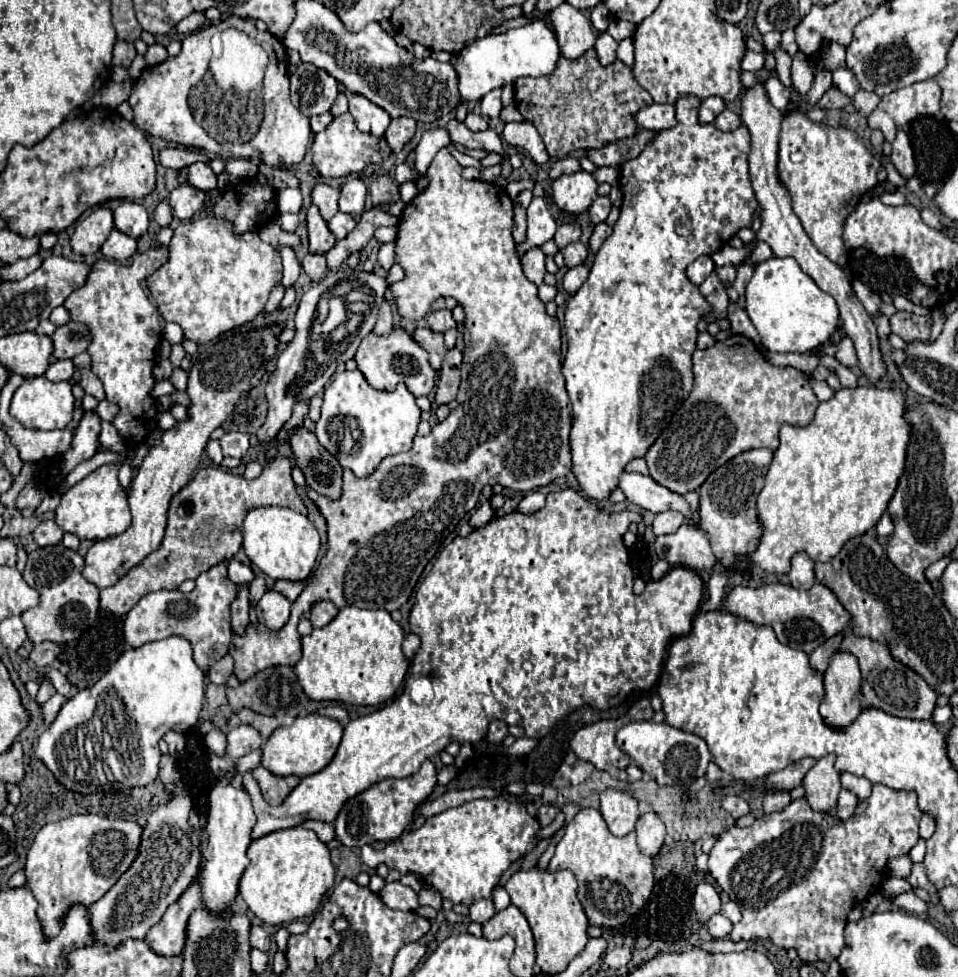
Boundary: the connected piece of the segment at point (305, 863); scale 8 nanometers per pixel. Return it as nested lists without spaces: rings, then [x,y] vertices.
[[[292,827],[268,833],[248,847],[248,867],[240,877],[238,893],[248,909],[268,925],[288,925],[296,919],[312,915],[326,891],[334,885],[334,865],[328,847],[314,831]]]

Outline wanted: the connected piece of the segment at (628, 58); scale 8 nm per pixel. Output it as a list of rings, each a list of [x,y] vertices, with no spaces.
[[[632,39],[620,41],[616,55],[618,55],[618,59],[620,59],[626,67],[632,67],[632,65],[634,65],[634,45],[632,45]]]

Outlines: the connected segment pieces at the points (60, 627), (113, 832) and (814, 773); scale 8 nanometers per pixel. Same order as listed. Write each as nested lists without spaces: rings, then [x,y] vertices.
[[[62,543],[28,553],[26,569],[22,575],[24,581],[40,595],[40,603],[22,613],[24,629],[32,643],[68,643],[78,639],[82,631],[94,623],[98,615],[98,589],[84,579],[82,569],[84,559],[76,551],[66,549]]]
[[[92,813],[48,823],[38,831],[24,871],[28,879],[26,887],[38,901],[36,913],[46,939],[60,933],[62,921],[74,905],[90,907],[118,881],[138,853],[140,835],[142,827],[132,821],[110,821]]]
[[[836,757],[820,759],[804,777],[802,785],[806,789],[806,799],[816,811],[832,811],[836,807],[836,799],[842,787],[840,775],[834,771],[834,759]]]

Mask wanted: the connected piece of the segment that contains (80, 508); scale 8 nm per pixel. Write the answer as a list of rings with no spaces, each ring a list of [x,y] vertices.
[[[102,465],[62,495],[62,501],[56,509],[56,523],[66,533],[76,535],[80,541],[104,541],[122,535],[130,527],[128,501],[124,489],[118,483],[118,469],[118,465]]]

